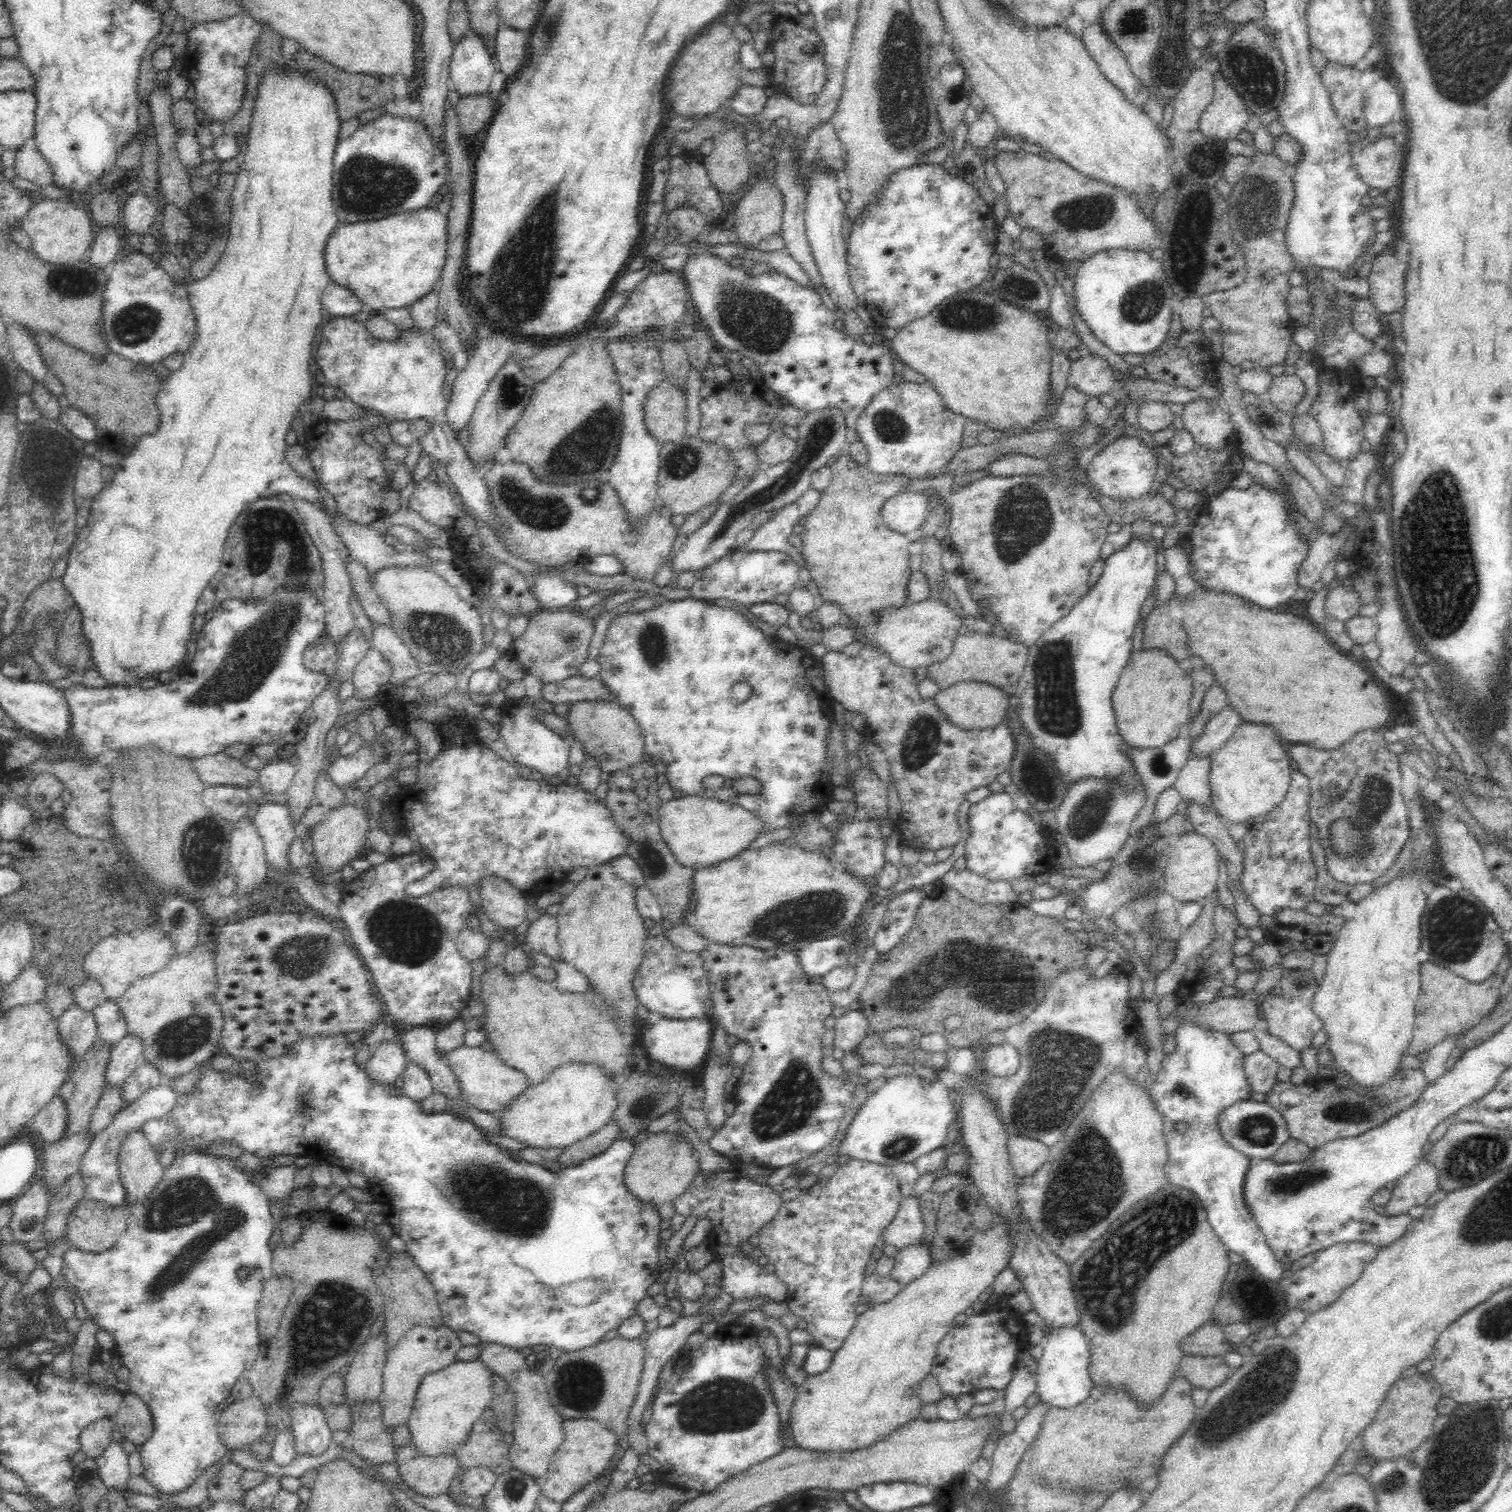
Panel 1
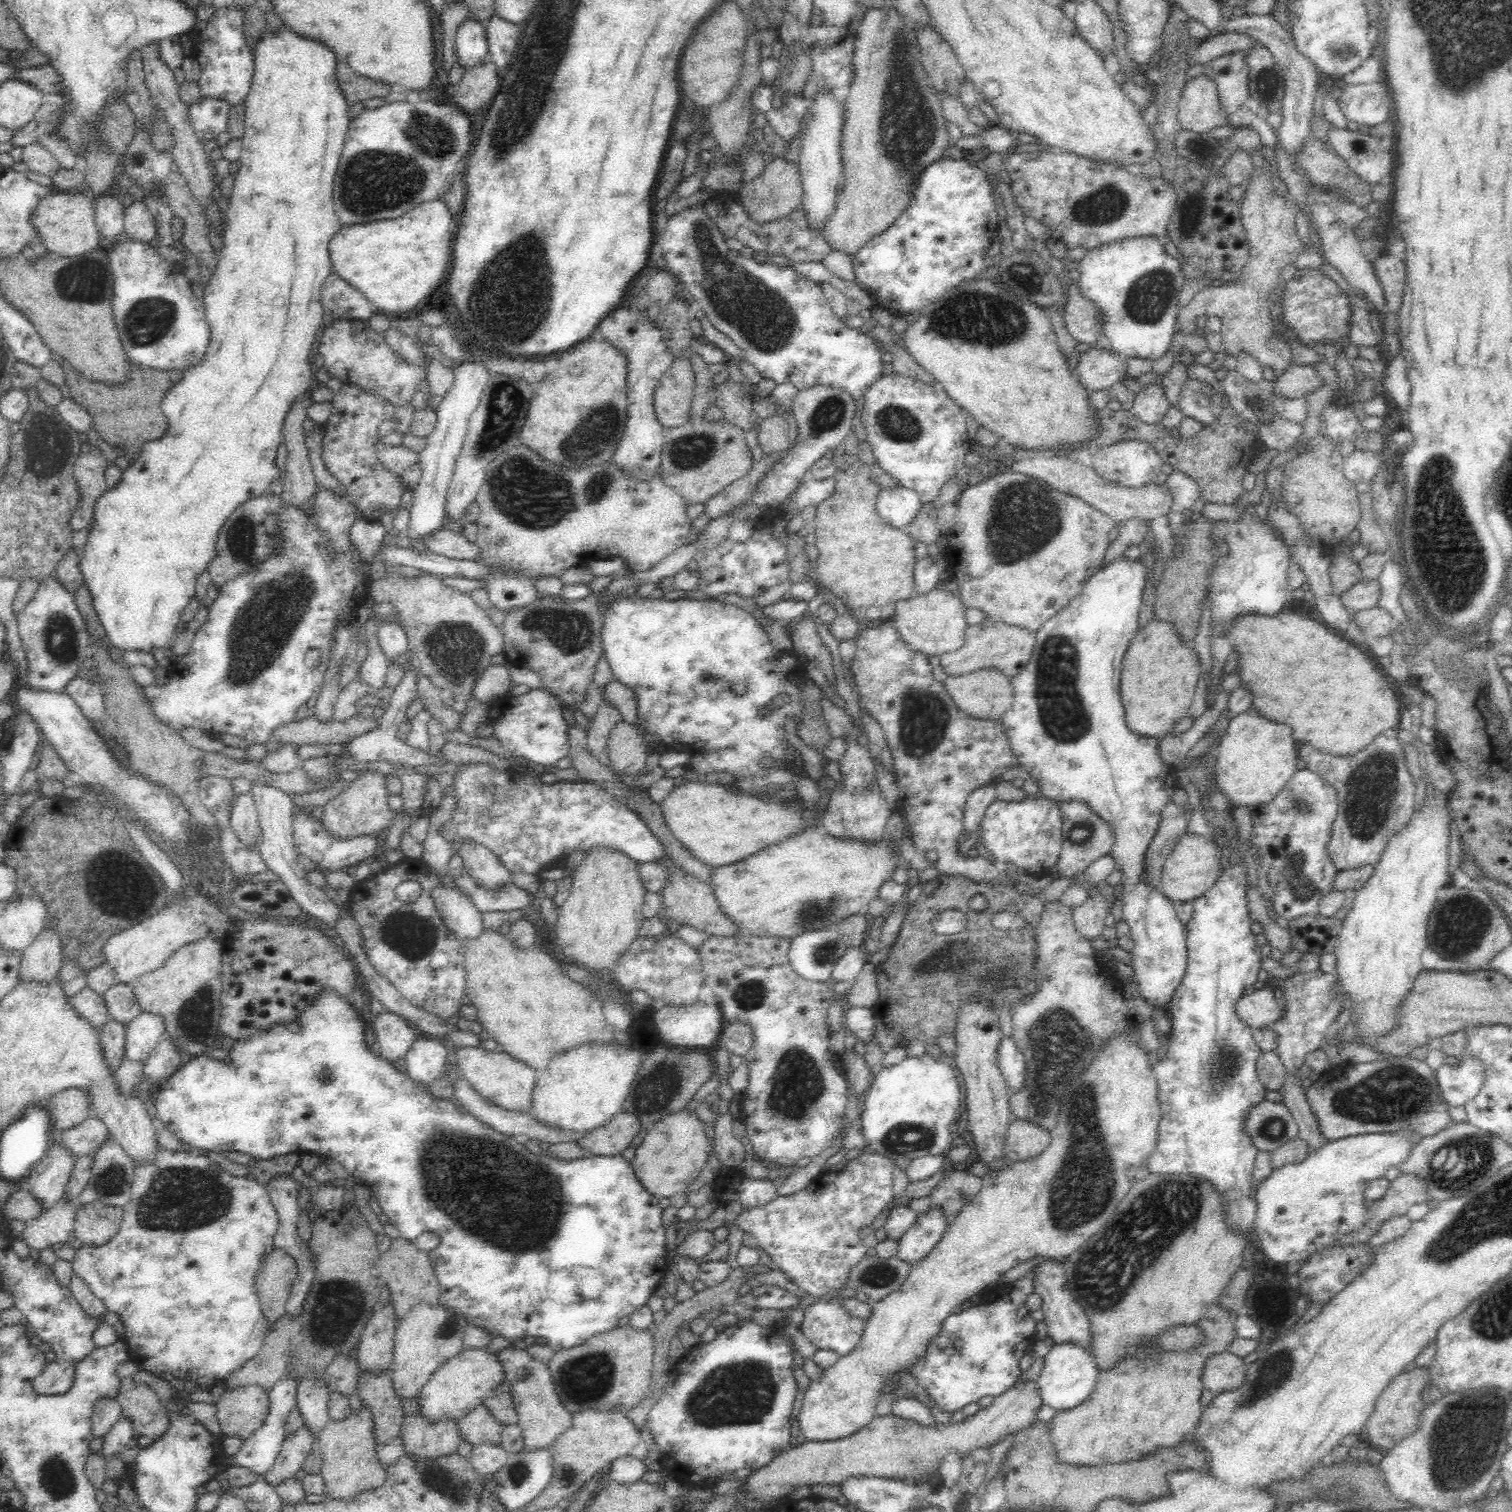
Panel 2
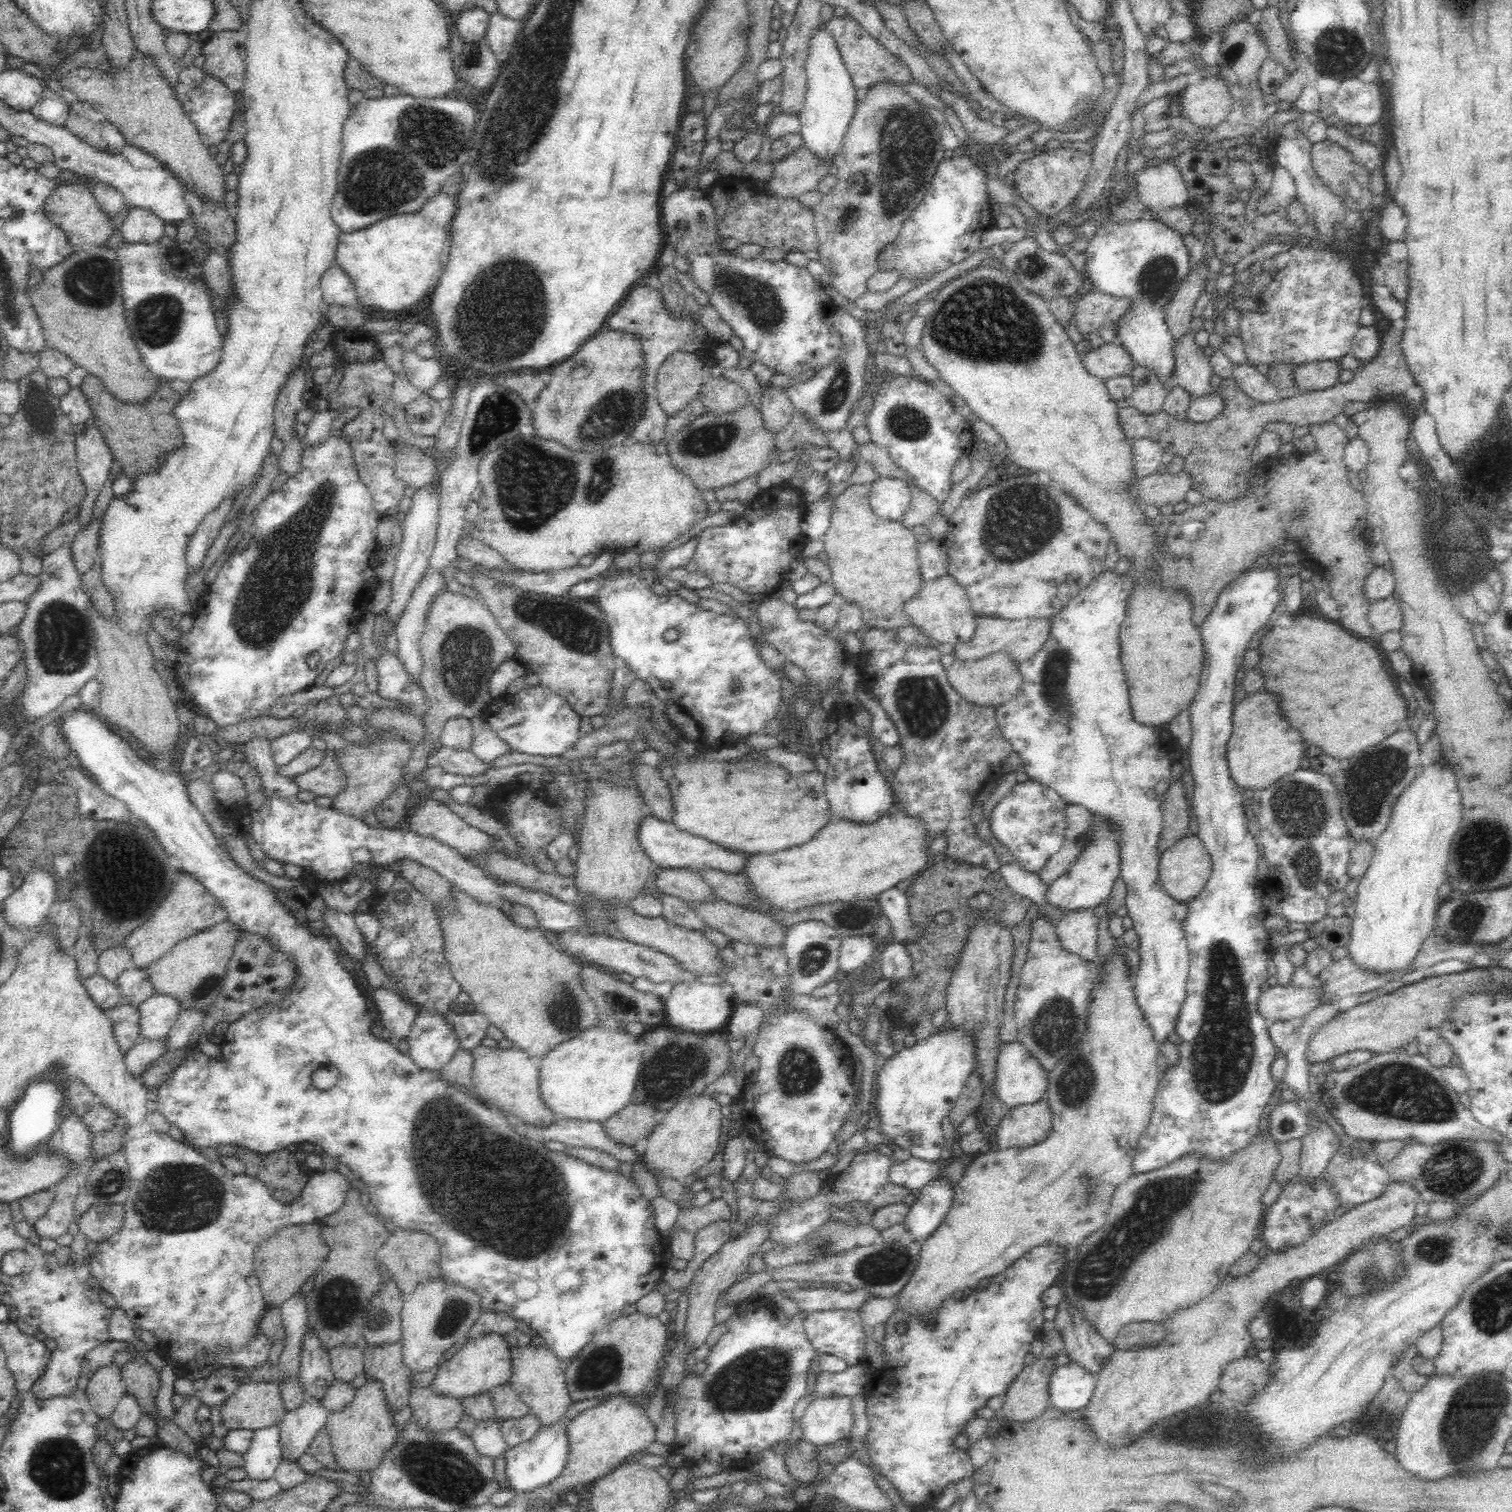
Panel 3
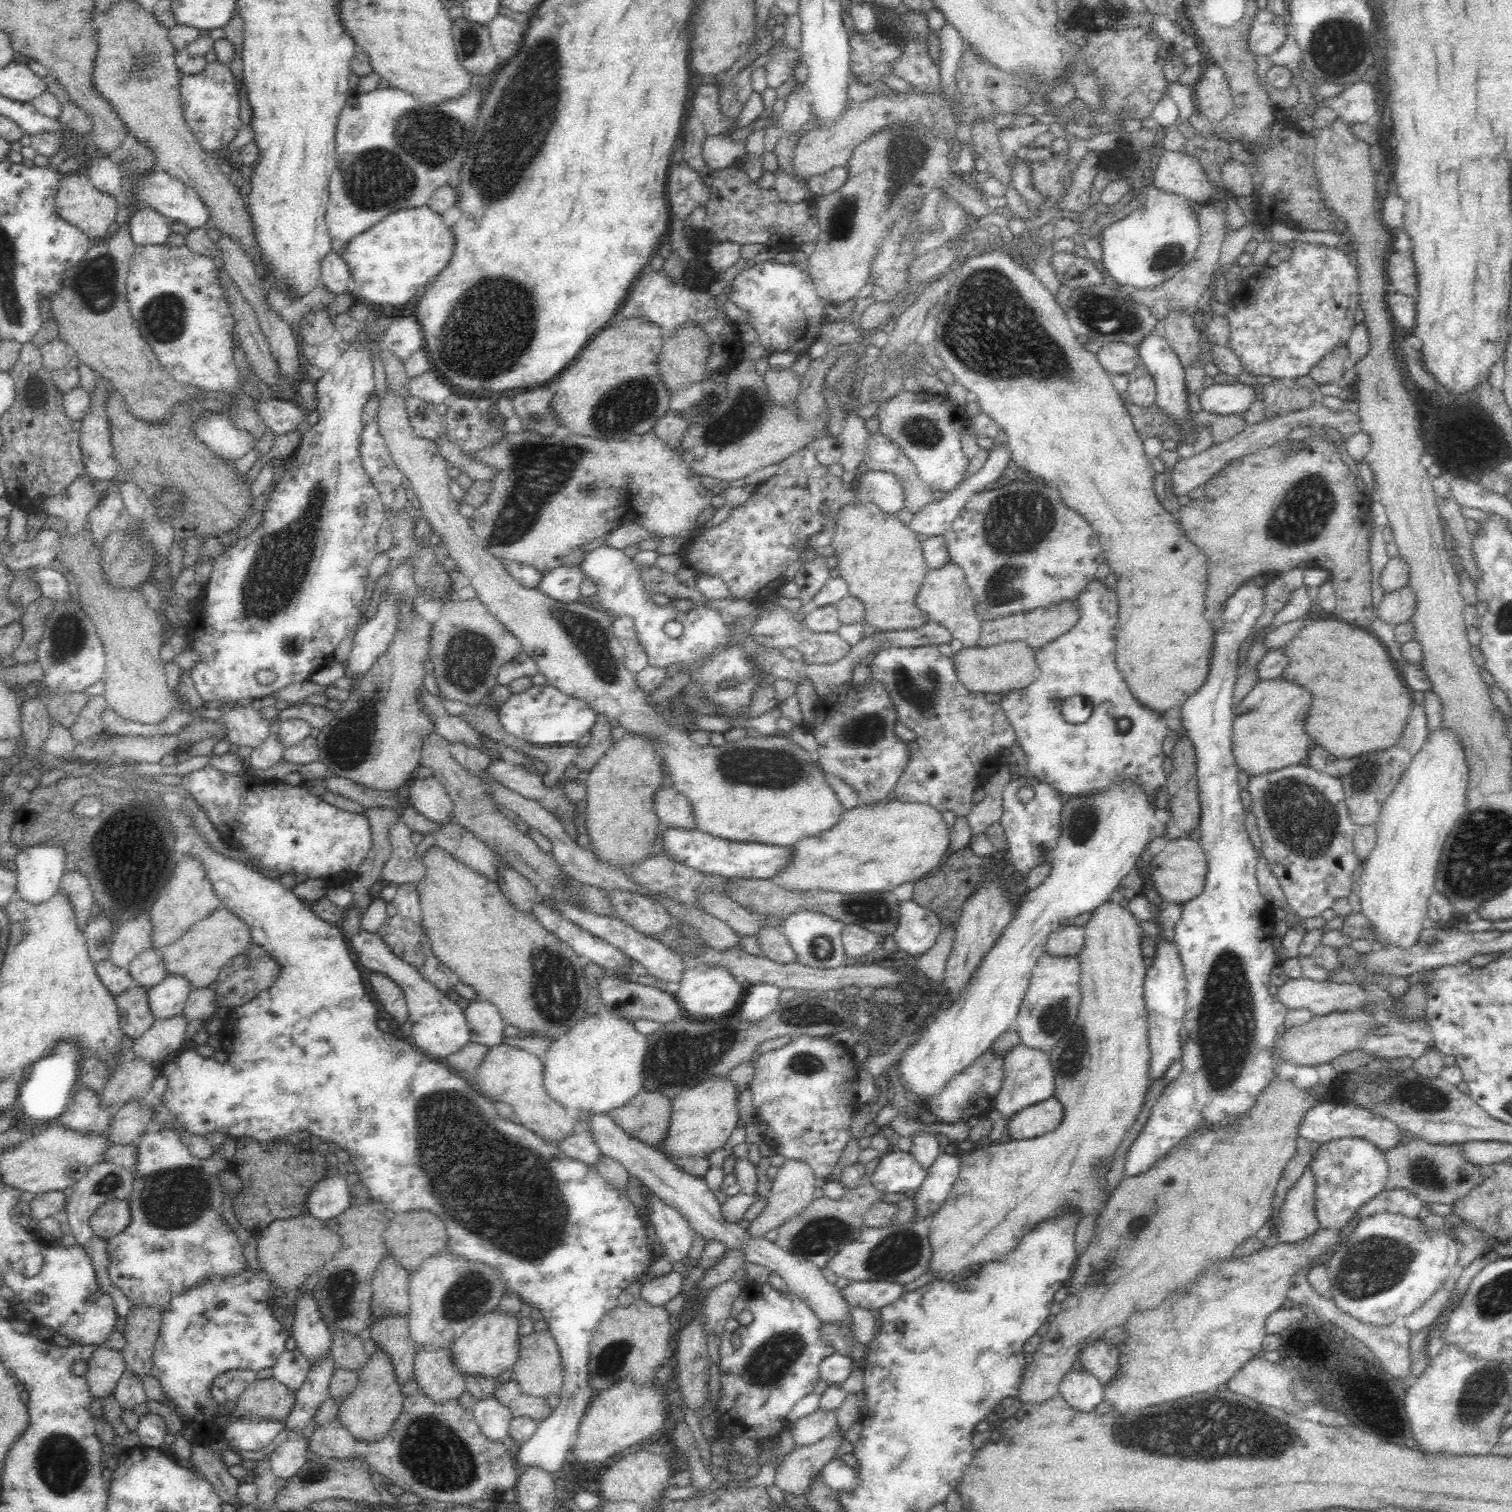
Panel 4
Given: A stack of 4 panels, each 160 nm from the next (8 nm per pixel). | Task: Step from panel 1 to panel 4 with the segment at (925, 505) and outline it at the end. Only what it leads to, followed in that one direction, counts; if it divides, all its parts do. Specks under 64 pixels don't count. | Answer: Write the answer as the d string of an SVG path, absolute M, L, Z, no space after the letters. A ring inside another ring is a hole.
M866 471L860 478L860 491L884 514L893 517L904 509L906 492L892 472Z

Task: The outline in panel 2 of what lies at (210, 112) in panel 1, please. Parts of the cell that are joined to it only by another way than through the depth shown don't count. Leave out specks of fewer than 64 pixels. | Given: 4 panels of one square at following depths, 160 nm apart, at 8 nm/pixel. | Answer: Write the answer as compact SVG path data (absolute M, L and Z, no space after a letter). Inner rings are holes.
M234 8L216 9L208 20L206 27L197 30L193 38L194 44L191 56L198 61L202 72L197 83L200 87L200 96L226 101L230 108L243 105L252 86L254 55L246 43L245 22L246 15L244 15L243 10L235 10Z

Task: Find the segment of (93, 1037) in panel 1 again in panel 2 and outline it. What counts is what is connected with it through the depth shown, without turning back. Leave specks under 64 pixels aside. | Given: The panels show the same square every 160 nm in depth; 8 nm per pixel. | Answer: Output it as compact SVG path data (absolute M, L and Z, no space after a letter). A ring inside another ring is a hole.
M86 987L80 990L76 996L72 996L69 1004L97 1031L109 1020L103 996L91 992Z

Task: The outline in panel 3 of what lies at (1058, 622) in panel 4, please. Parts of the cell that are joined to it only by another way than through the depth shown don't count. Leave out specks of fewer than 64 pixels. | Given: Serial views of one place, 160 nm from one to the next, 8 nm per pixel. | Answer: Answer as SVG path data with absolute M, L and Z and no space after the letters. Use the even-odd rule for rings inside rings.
M976 617L974 636L964 643L954 645L955 660L973 661L983 659L992 653L1004 652L1014 663L1024 663L1032 658L1046 640L1050 631L1051 620L1004 620L1000 618Z

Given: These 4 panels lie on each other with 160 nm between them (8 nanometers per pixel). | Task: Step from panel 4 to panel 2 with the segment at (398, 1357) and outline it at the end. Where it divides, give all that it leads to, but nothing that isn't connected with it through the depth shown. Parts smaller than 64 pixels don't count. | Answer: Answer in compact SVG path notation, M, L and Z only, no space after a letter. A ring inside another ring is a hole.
M390 1370L381 1373L359 1373L355 1393L362 1404L370 1409L372 1429L377 1442L377 1448L390 1444L390 1441L400 1437L402 1417L402 1402L394 1393Z

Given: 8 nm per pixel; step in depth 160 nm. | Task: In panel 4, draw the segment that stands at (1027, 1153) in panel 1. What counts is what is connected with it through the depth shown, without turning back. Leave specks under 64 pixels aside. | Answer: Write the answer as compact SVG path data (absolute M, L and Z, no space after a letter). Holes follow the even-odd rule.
M1051 1097L1014 1114L1004 1130L1010 1136L1010 1140L1036 1139L1052 1132L1062 1122L1062 1117L1062 1104Z

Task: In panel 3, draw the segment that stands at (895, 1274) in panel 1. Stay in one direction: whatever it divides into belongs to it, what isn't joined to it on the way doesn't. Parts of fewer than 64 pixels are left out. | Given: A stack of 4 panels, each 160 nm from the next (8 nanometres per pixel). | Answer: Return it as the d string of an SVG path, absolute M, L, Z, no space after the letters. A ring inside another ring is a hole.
M940 1175L916 1192L917 1199L909 1206L904 1222L911 1242L924 1244L928 1240L948 1214L954 1193L952 1185Z

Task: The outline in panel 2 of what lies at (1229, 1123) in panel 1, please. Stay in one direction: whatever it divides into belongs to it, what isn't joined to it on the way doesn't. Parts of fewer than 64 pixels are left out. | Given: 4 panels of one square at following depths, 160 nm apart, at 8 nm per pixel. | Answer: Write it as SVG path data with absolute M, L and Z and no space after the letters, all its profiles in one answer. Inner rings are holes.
M1268 1100L1251 1106L1251 1110L1244 1118L1242 1129L1248 1133L1256 1152L1261 1150L1268 1153L1296 1138L1299 1133L1296 1119L1286 1106Z

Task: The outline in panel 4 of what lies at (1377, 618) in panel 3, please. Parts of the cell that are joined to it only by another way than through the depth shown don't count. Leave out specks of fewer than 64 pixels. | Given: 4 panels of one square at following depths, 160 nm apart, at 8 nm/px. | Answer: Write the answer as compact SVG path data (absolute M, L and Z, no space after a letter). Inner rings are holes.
M1408 585L1384 593L1381 602L1375 607L1375 615L1391 627L1404 624L1414 615L1416 599Z

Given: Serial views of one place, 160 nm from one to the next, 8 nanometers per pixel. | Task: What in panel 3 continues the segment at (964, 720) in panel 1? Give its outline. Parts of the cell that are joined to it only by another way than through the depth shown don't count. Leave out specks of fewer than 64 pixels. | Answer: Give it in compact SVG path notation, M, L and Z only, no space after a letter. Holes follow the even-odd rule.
M1004 652L992 653L980 660L955 660L945 671L950 686L969 703L996 708L1012 700L1019 690L1022 675L1019 665Z

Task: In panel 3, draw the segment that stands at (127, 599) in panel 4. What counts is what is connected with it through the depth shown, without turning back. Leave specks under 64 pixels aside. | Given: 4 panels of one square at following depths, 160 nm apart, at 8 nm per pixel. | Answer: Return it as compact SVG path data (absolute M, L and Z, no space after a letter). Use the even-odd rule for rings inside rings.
M89 605L90 621L95 631L95 647L98 655L98 709L97 715L106 723L116 724L118 728L130 732L140 741L146 752L146 761L160 772L172 771L178 746L180 724L176 719L174 703L166 691L166 682L154 669L154 658L146 643L146 635L128 635L118 618L105 620Z

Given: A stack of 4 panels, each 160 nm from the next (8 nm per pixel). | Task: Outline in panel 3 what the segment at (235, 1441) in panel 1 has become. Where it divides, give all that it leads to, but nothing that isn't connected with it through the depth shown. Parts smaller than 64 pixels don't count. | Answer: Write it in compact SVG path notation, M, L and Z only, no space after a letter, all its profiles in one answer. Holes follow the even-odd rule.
M242 1382L220 1406L221 1424L228 1431L268 1428L285 1414L278 1382Z

